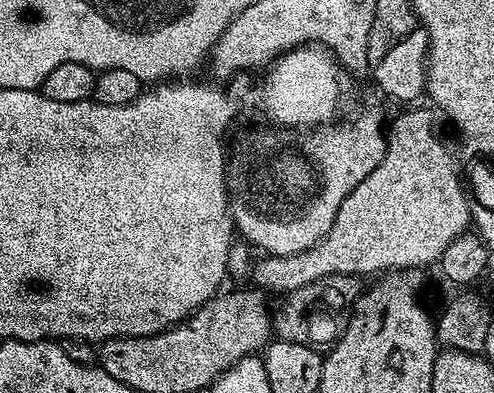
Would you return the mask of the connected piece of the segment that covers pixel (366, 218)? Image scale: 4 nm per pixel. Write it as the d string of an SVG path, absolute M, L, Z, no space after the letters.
M407 108L404 110L407 110L404 112L404 114L399 114L396 116L395 119L390 119L389 122L389 129L386 131L387 135L387 147L385 148L385 156L381 160L381 164L377 164L377 168L373 168L373 172L369 172L369 176L365 176L365 180L361 180L361 184L357 184L357 188L353 188L353 192L349 192L349 196L345 196L345 200L341 204L341 208L337 210L337 220L333 220L333 228L329 228L329 232L321 241L319 241L317 244L313 244L313 248L305 248L305 252L293 252L292 254L267 254L266 256L263 256L263 259L260 260L259 263L256 264L255 267L251 270L251 278L256 287L260 291L266 292L268 295L271 294L279 294L278 296L285 296L289 292L293 292L297 288L305 288L305 284L313 284L313 280L321 280L325 276L333 276L334 274L346 274L348 276L364 276L363 274L375 274L374 276L382 275L384 272L398 272L400 270L419 270L420 268L424 268L423 266L427 266L430 264L438 263L439 259L443 257L443 253L445 252L445 248L449 248L449 244L453 244L453 240L457 240L457 236L461 233L464 233L472 225L471 220L471 204L469 201L469 194L468 191L463 191L463 182L461 179L459 179L459 170L457 167L455 167L455 158L453 155L451 155L451 150L449 147L446 146L445 143L443 143L443 138L441 135L439 135L439 126L437 123L435 123L435 118L433 115L430 114L427 110L409 110L413 108Z

